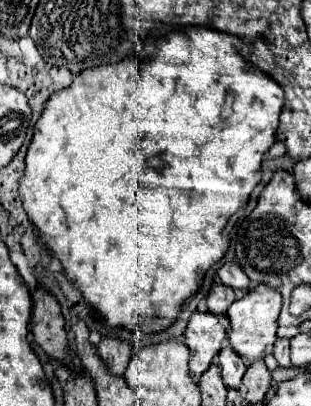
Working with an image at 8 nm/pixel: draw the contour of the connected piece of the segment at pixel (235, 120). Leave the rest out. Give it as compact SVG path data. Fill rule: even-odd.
M190 25L190 27L184 27L184 29L180 29L180 31L170 31L166 37L158 39L158 41L156 41L156 53L154 53L154 57L150 57L150 59L146 59L146 61L140 61L138 57L126 57L126 59L122 59L120 63L84 69L82 73L74 75L74 81L72 81L70 87L60 89L60 91L56 91L56 93L50 95L50 99L46 101L46 107L44 107L44 115L40 115L40 119L38 119L36 125L34 125L34 137L32 137L32 143L30 143L30 147L28 147L28 153L26 153L26 173L24 173L24 177L22 177L22 201L24 201L24 205L26 205L26 213L28 213L30 221L32 221L32 223L36 225L36 229L40 231L40 243L50 251L52 257L60 259L66 277L68 277L70 281L74 281L74 283L80 287L80 291L84 293L84 299L98 311L98 315L106 321L106 325L110 325L110 327L132 327L134 331L140 331L140 333L154 333L154 331L162 331L162 329L166 329L168 325L174 323L174 319L178 317L178 313L180 313L182 305L186 303L186 299L192 297L192 295L198 291L198 287L200 287L200 283L202 283L202 279L204 279L204 273L206 273L214 263L218 263L218 261L224 257L224 253L226 253L226 249L228 249L228 233L226 233L228 221L230 221L230 217L232 217L236 211L240 211L240 209L244 209L244 207L248 205L248 199L250 199L252 191L254 191L256 185L260 183L260 163L262 163L264 153L266 153L266 151L274 145L274 141L276 141L276 129L278 129L278 123L280 123L282 107L284 107L284 89L282 89L280 85L276 85L276 81L272 81L272 77L268 77L266 73L258 71L256 67L252 67L252 65L242 57L238 37L230 37L230 35L222 33L222 31L208 29L208 27L198 27L198 25ZM228 93L234 95L232 113L230 113L228 117L222 117L222 109L224 109L224 105L226 105L226 95L228 95ZM154 155L158 155L158 157L162 159L162 163L164 163L162 169L152 169L152 167L146 165L148 157L154 157Z

